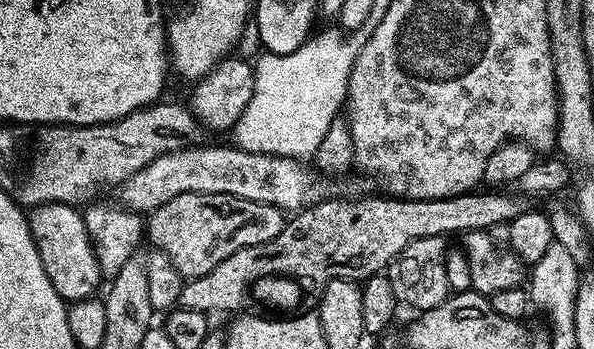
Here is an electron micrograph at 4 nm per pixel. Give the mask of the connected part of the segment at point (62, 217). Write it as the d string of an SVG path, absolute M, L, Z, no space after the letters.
M45 201L29 210L28 220L40 263L44 263L44 271L52 287L56 287L58 296L67 303L95 296L99 292L98 284L103 284L104 278L96 263L94 248L88 239L88 227L84 227L81 212L62 201Z

